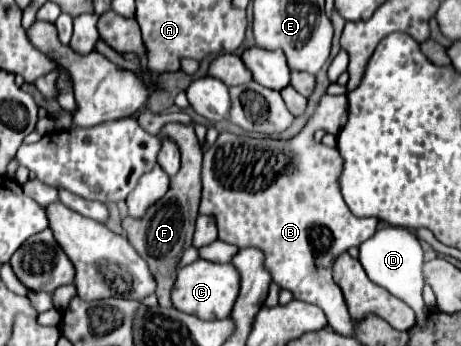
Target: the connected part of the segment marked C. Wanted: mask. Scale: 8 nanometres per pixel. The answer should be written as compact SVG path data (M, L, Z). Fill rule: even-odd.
M197 259L191 265L181 267L173 287L173 305L175 309L195 315L199 319L225 319L231 315L233 305L239 295L239 271L231 263L211 263Z

